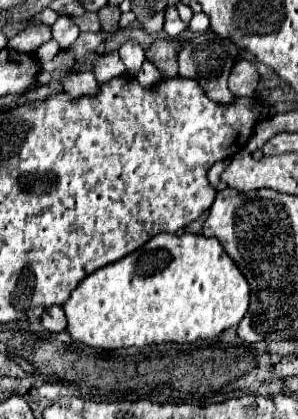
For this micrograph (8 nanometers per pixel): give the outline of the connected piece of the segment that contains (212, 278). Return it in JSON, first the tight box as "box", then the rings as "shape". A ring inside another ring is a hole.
{"box":[64,233,248,349],"shape":[[[160,233],[138,251],[116,263],[100,267],[82,279],[64,303],[64,311],[68,319],[68,333],[76,343],[98,349],[124,349],[158,343],[194,343],[196,339],[218,337],[224,329],[238,325],[248,311],[248,303],[248,281],[216,239],[192,233]]]}

